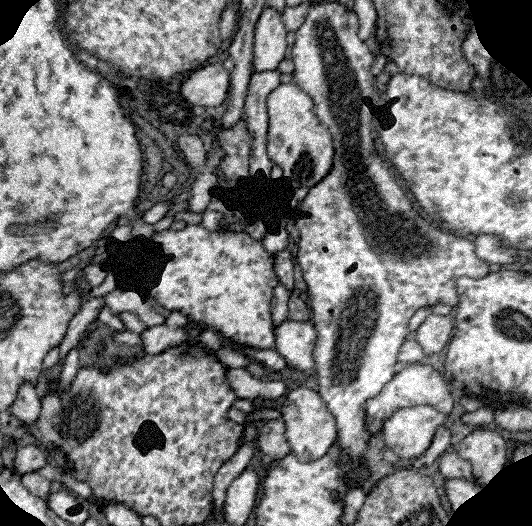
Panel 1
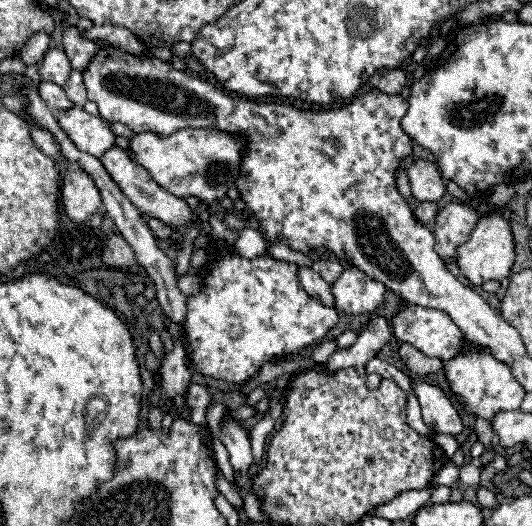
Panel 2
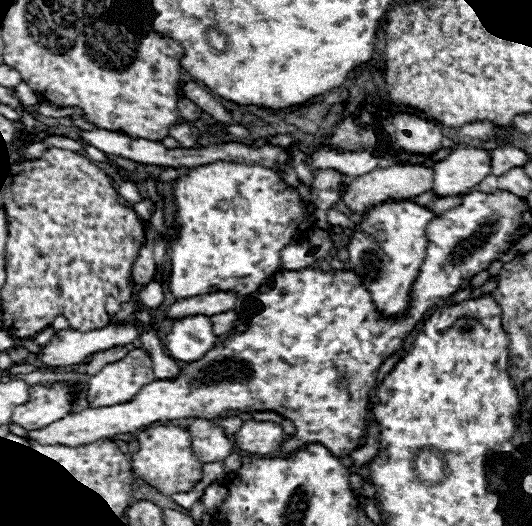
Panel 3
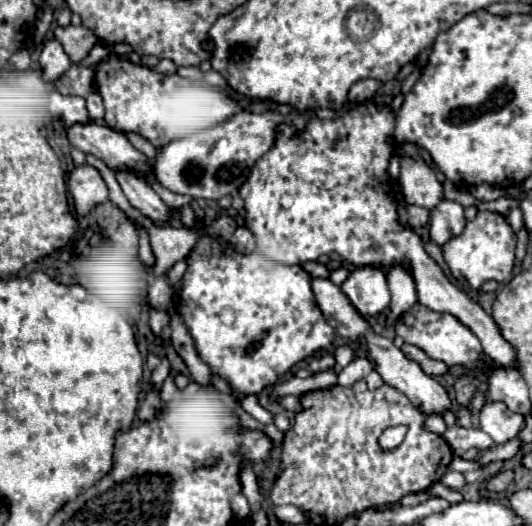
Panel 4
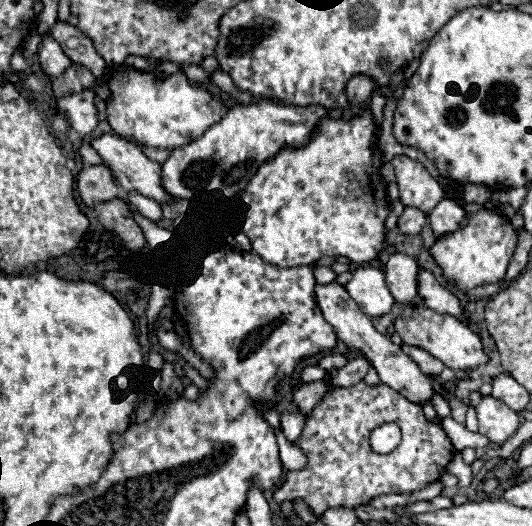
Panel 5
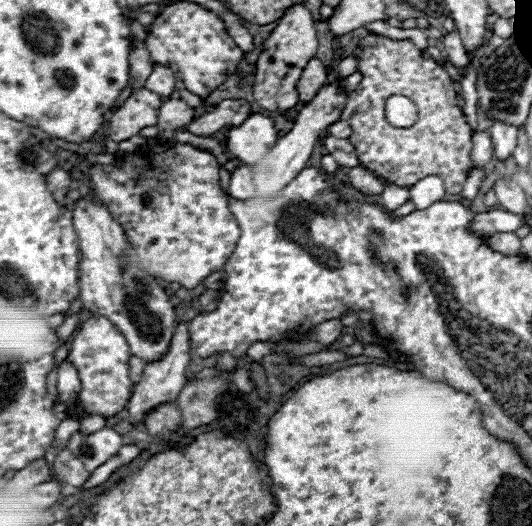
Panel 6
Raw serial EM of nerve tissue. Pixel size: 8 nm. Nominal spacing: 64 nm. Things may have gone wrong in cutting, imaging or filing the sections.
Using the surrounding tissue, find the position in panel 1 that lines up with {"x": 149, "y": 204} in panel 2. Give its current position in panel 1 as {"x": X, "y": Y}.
{"x": 248, "y": 140}

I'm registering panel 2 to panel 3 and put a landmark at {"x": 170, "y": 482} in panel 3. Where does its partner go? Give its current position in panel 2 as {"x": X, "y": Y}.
{"x": 504, "y": 238}

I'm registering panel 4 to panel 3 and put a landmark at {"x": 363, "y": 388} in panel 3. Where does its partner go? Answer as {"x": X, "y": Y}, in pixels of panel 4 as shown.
{"x": 332, "y": 122}

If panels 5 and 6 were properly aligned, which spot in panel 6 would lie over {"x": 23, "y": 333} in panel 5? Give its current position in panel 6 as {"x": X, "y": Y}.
{"x": 335, "y": 486}

